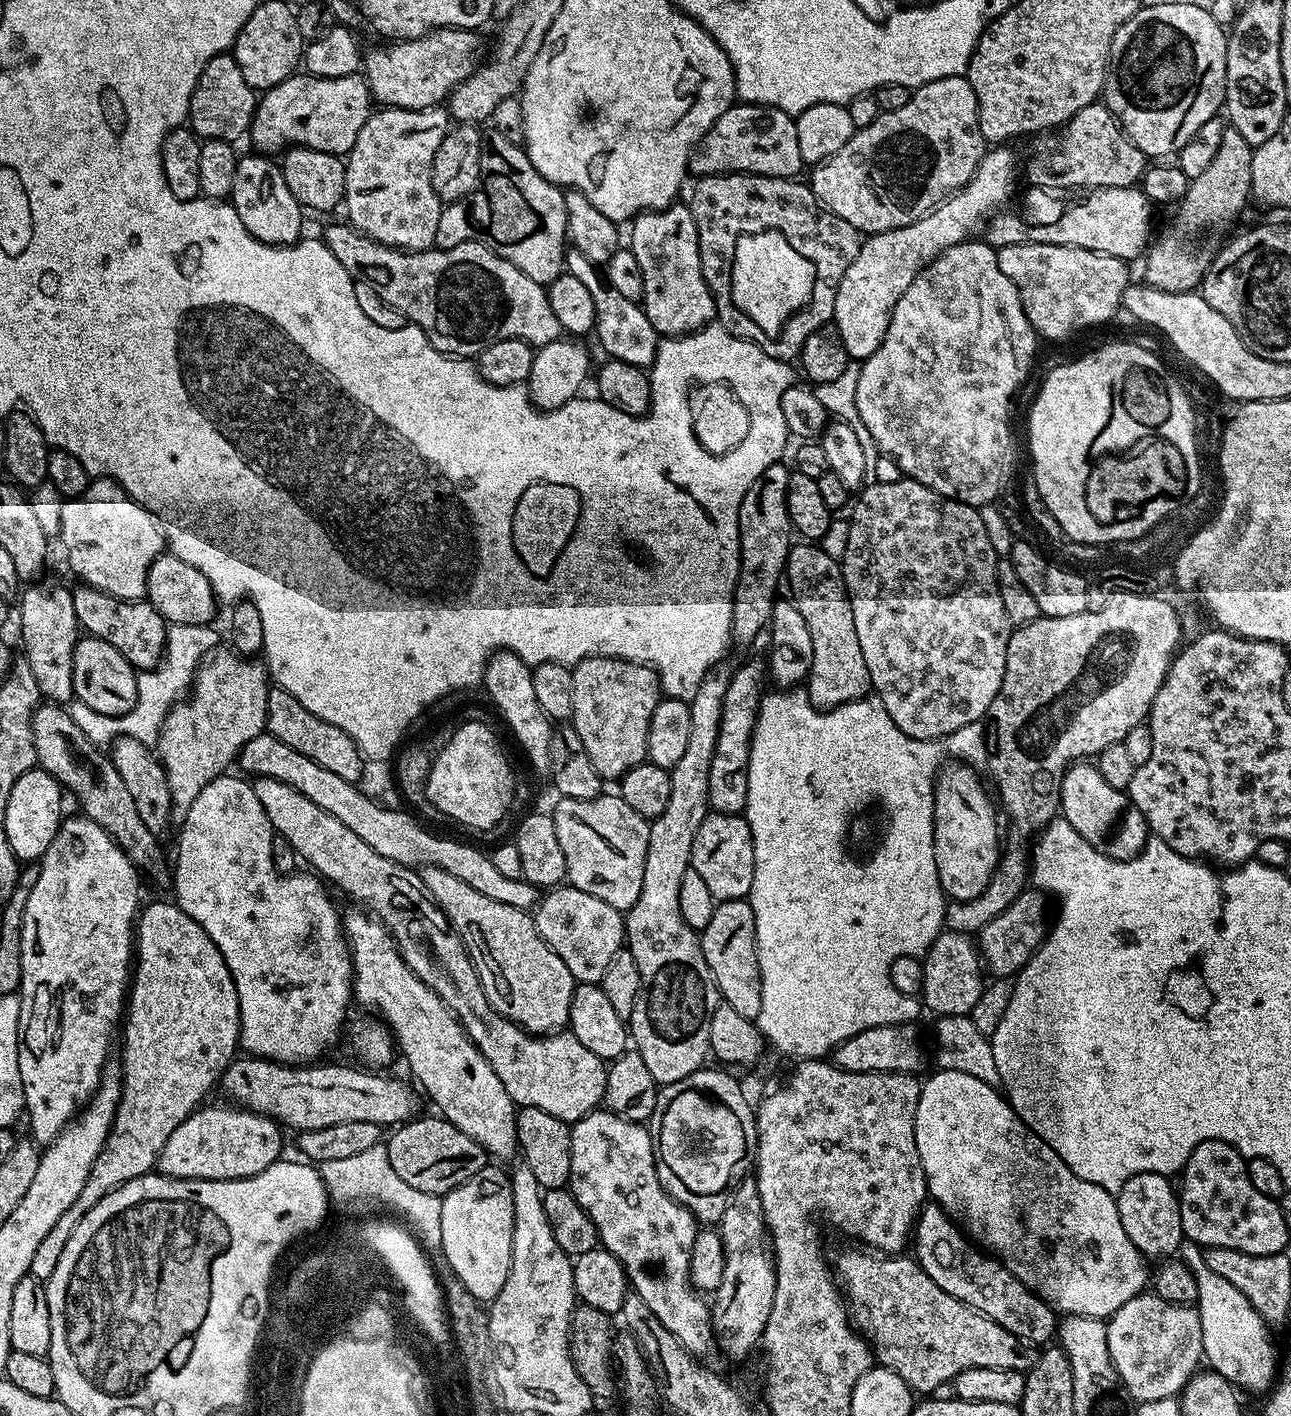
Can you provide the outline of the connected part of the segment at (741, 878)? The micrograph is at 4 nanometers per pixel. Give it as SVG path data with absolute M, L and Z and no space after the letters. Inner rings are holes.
M709 811L702 826L698 826L690 866L698 870L717 902L745 899L751 893L754 882L754 842L743 815L731 816Z

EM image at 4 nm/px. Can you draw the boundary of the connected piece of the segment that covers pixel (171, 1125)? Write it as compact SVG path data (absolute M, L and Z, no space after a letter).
M156 900L153 904L147 904L145 903L139 909L138 919L134 925L134 971L130 976L130 991L126 996L126 1019L122 1024L122 1032L124 1028L124 1056L122 1055L122 1079L124 1085L120 1091L118 1110L116 1111L110 1134L104 1143L104 1148L92 1164L90 1178L86 1178L86 1186L82 1186L82 1191L78 1193L78 1198L74 1198L74 1203L62 1213L62 1218L58 1218L58 1222L54 1222L54 1226L50 1226L50 1234L46 1234L46 1238L42 1238L42 1242L34 1254L30 1275L41 1282L46 1282L50 1278L50 1274L54 1274L54 1266L58 1266L58 1258L62 1258L62 1250L66 1246L66 1242L70 1242L70 1234L74 1234L74 1226L78 1226L81 1218L94 1206L98 1206L98 1202L102 1202L102 1198L106 1198L106 1194L110 1194L115 1188L130 1182L134 1178L149 1175L157 1167L162 1146L166 1146L166 1138L170 1138L170 1134L174 1134L174 1130L178 1130L181 1122L205 1103L204 1095L212 1087L215 1089L219 1085L220 1075L232 1065L233 1060L237 1059L238 1056L238 1049L240 1048L240 1003L238 1002L238 990L234 986L234 978L230 974L230 970L226 966L218 946L212 941L210 934L206 934L206 930L202 926L198 926L198 922L194 922L194 918L190 918L190 914L186 914L176 903L168 901L167 904L164 900Z

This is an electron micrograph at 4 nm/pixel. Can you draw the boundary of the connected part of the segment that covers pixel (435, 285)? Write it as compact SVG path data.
M347 222L328 224L322 233L325 246L346 266L346 270L357 282L369 284L384 304L401 312L407 323L415 324L428 336L429 342L439 352L447 352L457 358L472 358L489 348L494 342L506 338L518 338L527 344L539 346L561 339L562 329L554 310L550 308L547 287L534 278L526 278L518 270L515 260L499 256L474 238L453 248L427 248L425 252L405 252L402 248L391 248L366 234L359 232Z

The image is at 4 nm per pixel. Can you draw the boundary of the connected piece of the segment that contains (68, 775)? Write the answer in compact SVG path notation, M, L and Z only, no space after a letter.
M41 702L36 705L32 713L32 737L36 762L45 772L49 772L60 783L61 789L76 795L81 804L83 815L89 816L110 838L114 838L116 845L130 858L130 862L145 877L148 876L156 884L171 885L173 869L164 861L164 854L160 850L161 841L150 830L146 830L146 822L134 807L134 797L129 788L122 783L122 774L112 764L107 755L82 730L78 730L74 718L70 718L67 707L51 702Z

